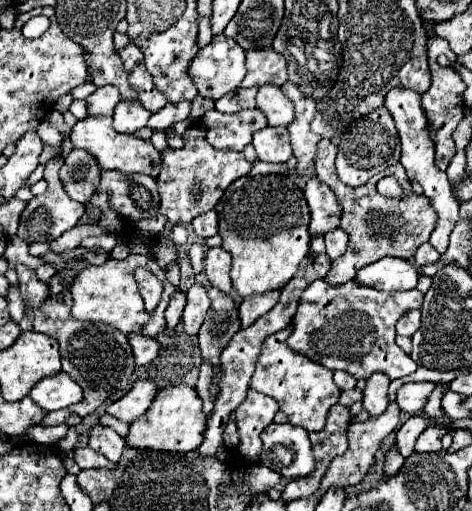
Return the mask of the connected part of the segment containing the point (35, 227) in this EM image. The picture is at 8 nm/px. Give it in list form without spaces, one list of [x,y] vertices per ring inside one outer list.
[[[55,156],[47,162],[44,168],[43,178],[49,187],[43,195],[37,195],[33,197],[23,215],[21,215],[21,223],[19,223],[19,231],[17,231],[17,237],[21,237],[25,243],[35,243],[35,241],[53,241],[57,239],[59,235],[63,235],[65,231],[69,231],[71,227],[75,227],[81,219],[81,215],[85,213],[85,207],[73,199],[67,197],[67,193],[63,191],[63,185],[59,179],[59,169],[63,165],[63,157]]]

